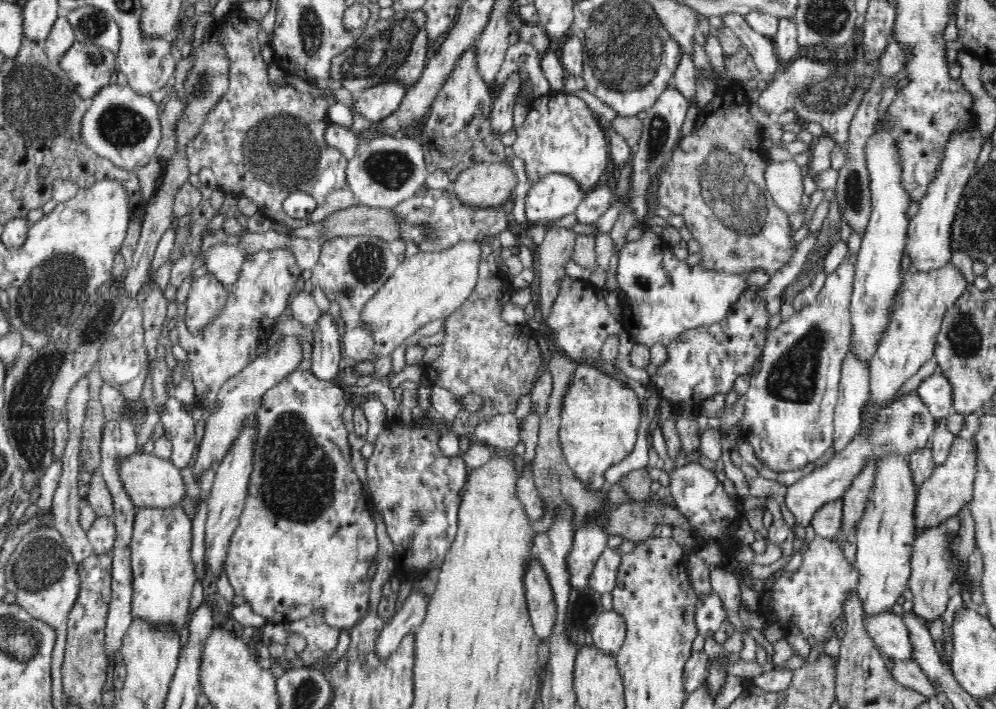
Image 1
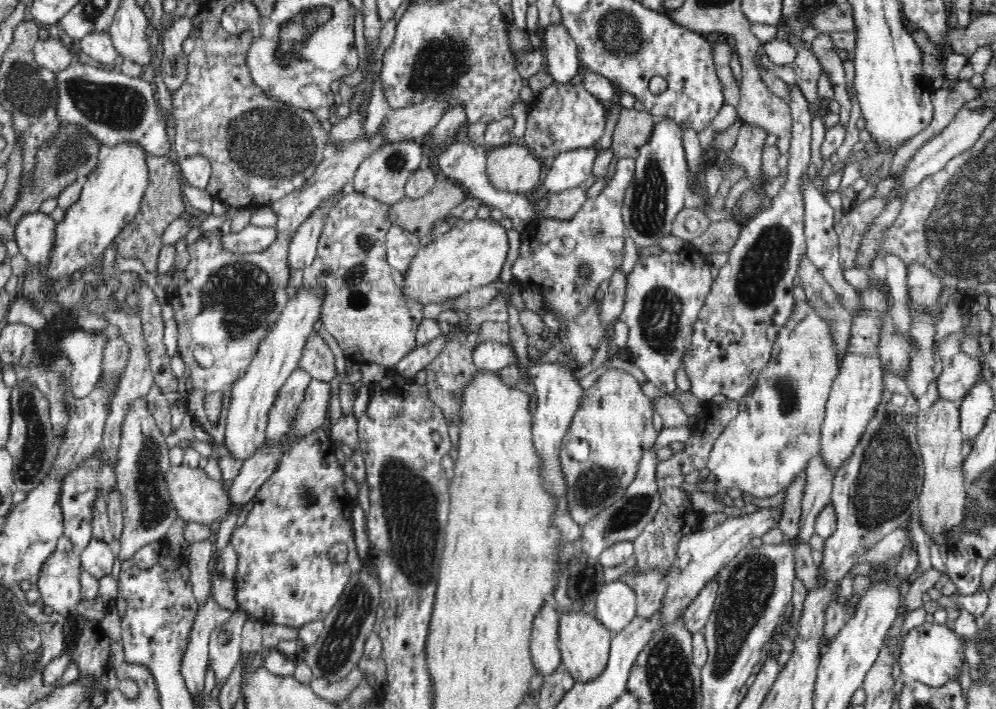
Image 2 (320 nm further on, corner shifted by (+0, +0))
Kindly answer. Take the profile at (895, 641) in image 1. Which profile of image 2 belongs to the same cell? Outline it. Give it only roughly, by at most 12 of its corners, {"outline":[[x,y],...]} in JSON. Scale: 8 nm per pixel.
{"outline":[[924,622],[903,639],[906,680],[932,688],[960,678],[964,640]]}

